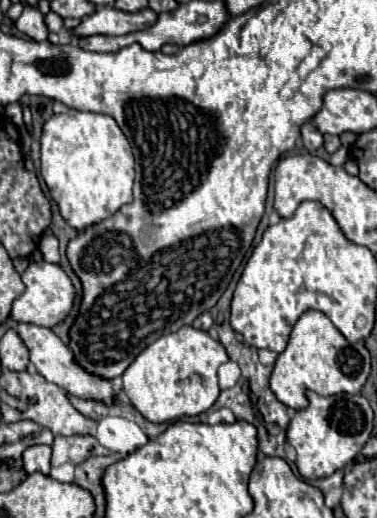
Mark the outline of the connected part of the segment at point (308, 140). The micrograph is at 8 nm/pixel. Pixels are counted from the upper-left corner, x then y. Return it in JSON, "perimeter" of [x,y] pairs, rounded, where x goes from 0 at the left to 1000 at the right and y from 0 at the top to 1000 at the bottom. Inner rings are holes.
{"perimeter":[[[820,234],[820,237],[809,237],[809,241],[798,245],[798,261],[804,261],[804,280],[809,280],[825,295],[841,292],[846,284],[857,284],[857,257],[841,253],[841,245],[830,241],[830,234]]]}

